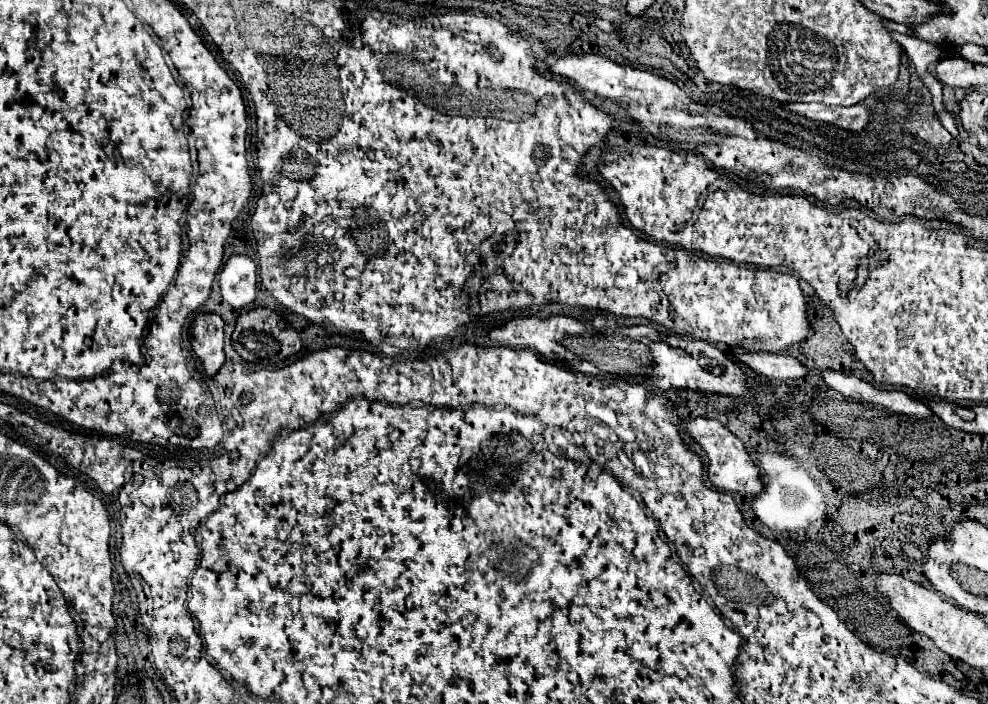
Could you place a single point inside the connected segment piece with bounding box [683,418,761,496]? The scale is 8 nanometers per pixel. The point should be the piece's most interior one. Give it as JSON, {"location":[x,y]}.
{"location":[730,468]}

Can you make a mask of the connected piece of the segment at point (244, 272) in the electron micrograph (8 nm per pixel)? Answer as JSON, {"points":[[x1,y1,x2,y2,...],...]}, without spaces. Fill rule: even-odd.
{"points":[[233,254,219,274,221,296,235,310,243,310,253,304,257,294,255,284,257,284,255,262,245,254]]}

